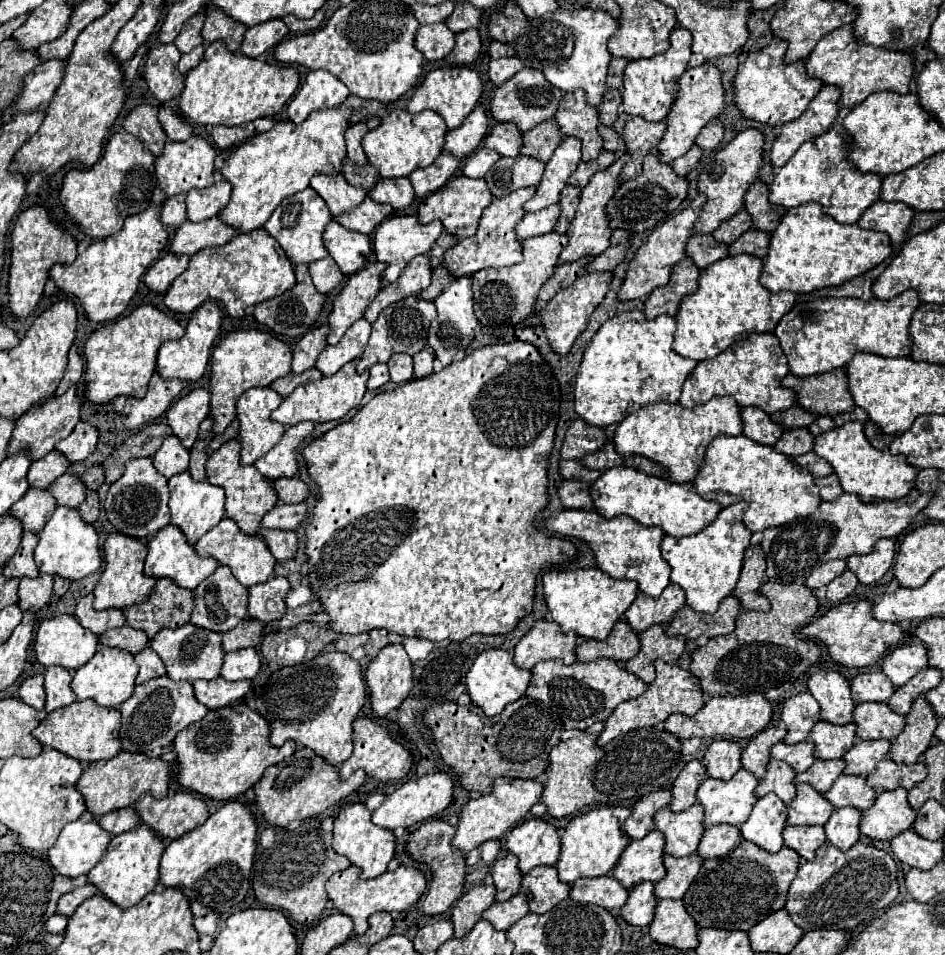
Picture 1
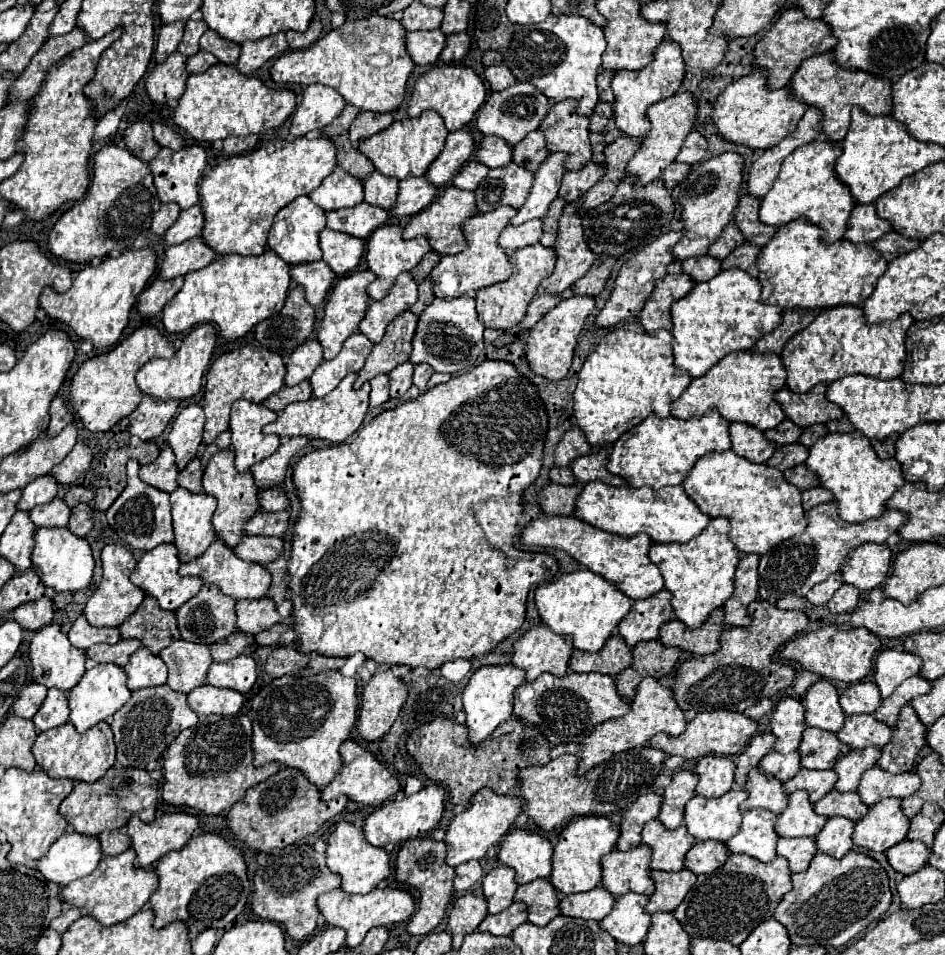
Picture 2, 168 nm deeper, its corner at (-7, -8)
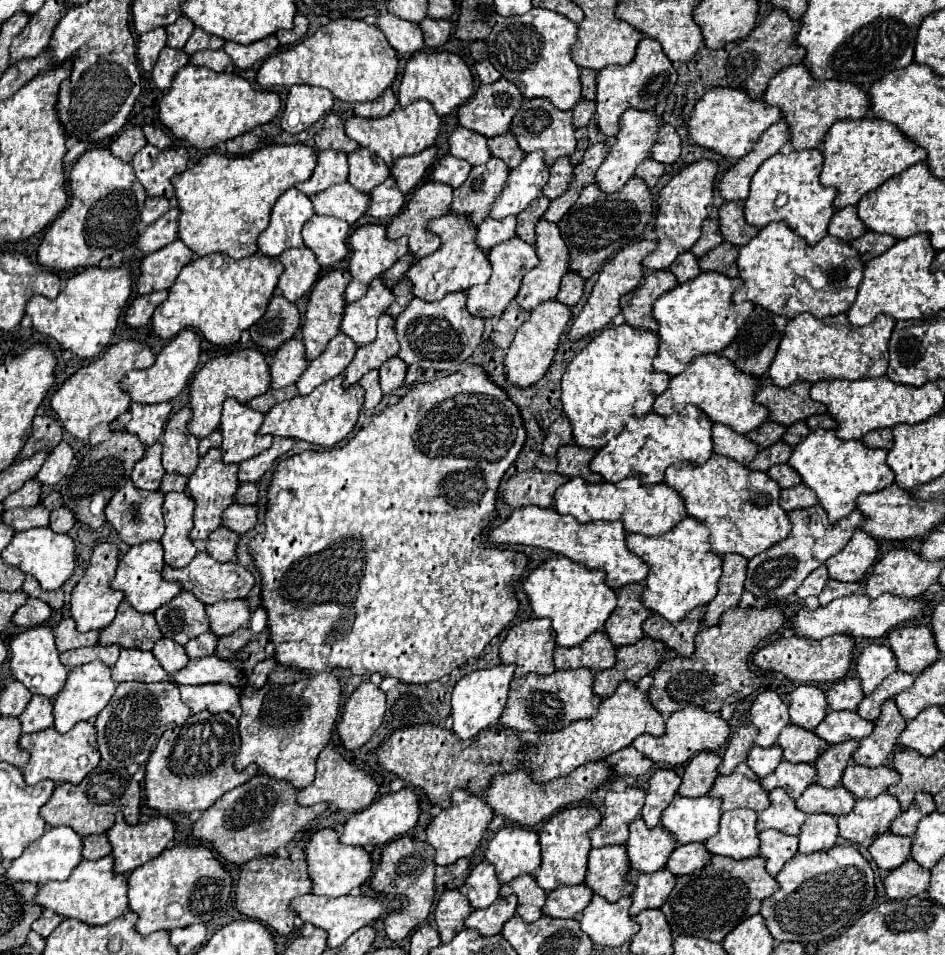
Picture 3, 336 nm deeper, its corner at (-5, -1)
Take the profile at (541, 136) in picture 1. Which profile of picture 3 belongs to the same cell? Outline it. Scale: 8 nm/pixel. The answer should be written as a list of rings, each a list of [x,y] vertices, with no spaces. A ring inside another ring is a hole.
[[[500,134],[500,136],[490,138],[488,150],[492,152],[494,158],[504,160],[508,164],[508,168],[516,168],[524,158],[524,152],[518,148],[516,138],[512,134]]]

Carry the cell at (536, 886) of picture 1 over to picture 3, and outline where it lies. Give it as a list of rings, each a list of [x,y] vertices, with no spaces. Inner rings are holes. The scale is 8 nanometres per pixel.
[[[528,874],[514,878],[508,884],[500,886],[500,896],[508,896],[508,894],[516,894],[518,898],[518,906],[516,912],[524,922],[536,922],[542,916],[542,906],[546,902],[546,892],[536,884],[536,880]]]

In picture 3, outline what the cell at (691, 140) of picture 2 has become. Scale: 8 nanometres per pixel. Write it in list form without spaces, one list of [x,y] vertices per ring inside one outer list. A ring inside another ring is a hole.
[[[662,124],[656,144],[652,146],[650,158],[658,160],[662,164],[672,164],[680,156],[680,150],[682,150],[682,142],[680,142],[680,136],[676,134],[676,130],[670,124]]]

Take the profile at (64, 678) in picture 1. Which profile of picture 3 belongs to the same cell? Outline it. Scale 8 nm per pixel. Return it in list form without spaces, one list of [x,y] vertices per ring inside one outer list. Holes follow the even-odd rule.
[[[32,696],[32,700],[28,702],[26,710],[20,714],[20,726],[22,726],[22,734],[32,734],[32,732],[40,732],[46,730],[48,726],[54,724],[54,716],[52,716],[52,704],[46,696]]]

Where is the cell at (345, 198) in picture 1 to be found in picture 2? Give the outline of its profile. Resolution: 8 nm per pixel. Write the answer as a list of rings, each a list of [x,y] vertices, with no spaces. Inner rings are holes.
[[[336,167],[334,173],[328,175],[308,197],[324,211],[336,211],[362,203],[364,187],[356,177],[348,175],[342,167]]]

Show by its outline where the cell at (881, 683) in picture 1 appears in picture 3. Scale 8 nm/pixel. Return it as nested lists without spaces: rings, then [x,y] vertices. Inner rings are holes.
[[[842,678],[834,682],[832,688],[826,692],[828,710],[844,710],[844,708],[854,710],[862,698],[864,698],[864,692],[860,688],[858,678]]]

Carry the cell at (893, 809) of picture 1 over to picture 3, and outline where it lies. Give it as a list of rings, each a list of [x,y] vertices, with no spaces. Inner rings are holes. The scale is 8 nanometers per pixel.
[[[888,792],[876,798],[856,800],[852,812],[838,818],[838,836],[868,848],[878,834],[890,830],[890,822],[900,812],[898,800]]]

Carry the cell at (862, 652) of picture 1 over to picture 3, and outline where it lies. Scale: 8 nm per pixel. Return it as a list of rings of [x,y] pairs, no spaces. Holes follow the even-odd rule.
[[[834,634],[822,640],[806,640],[796,636],[778,638],[776,642],[756,650],[752,662],[766,672],[784,674],[788,680],[798,684],[810,684],[810,682],[836,682],[844,678],[844,674],[850,668],[852,662],[852,648],[854,640],[846,634]]]

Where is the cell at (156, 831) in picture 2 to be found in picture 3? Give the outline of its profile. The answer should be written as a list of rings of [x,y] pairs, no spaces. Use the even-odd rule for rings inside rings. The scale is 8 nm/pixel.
[[[118,814],[116,818],[116,824],[106,832],[108,836],[108,842],[112,846],[112,858],[114,858],[114,872],[116,874],[130,874],[132,870],[136,870],[138,866],[146,864],[148,860],[156,858],[162,850],[166,850],[172,840],[174,840],[174,832],[176,832],[176,826],[170,818],[166,816],[154,816],[150,818],[148,822],[140,822],[136,826],[130,826],[124,822],[122,814]]]

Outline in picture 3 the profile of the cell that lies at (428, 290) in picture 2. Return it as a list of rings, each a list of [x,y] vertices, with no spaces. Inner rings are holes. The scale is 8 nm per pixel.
[[[406,280],[398,282],[398,284],[392,288],[392,294],[394,294],[396,300],[394,300],[394,302],[388,306],[388,310],[386,310],[390,316],[400,314],[400,310],[404,310],[404,308],[408,306],[408,302],[414,298],[410,288],[412,288],[412,286],[410,286],[410,282],[406,282]]]

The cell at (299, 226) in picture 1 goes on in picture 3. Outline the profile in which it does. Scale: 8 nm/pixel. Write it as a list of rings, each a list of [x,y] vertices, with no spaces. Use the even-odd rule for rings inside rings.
[[[288,188],[272,206],[268,228],[258,236],[260,252],[268,258],[276,258],[288,248],[302,248],[300,230],[312,214],[310,198],[296,188]]]

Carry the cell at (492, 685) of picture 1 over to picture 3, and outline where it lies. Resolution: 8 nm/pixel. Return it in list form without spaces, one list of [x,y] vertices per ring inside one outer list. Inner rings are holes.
[[[500,664],[496,668],[484,668],[484,670],[476,670],[466,674],[452,692],[452,732],[460,738],[460,740],[468,740],[474,738],[480,730],[494,726],[506,706],[508,700],[508,688],[510,688],[510,680],[514,678],[514,664]]]

